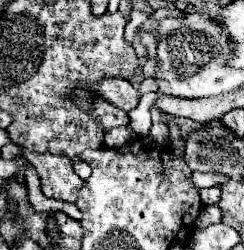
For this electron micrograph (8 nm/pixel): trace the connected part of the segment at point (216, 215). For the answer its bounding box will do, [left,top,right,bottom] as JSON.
[196,205,222,229]

